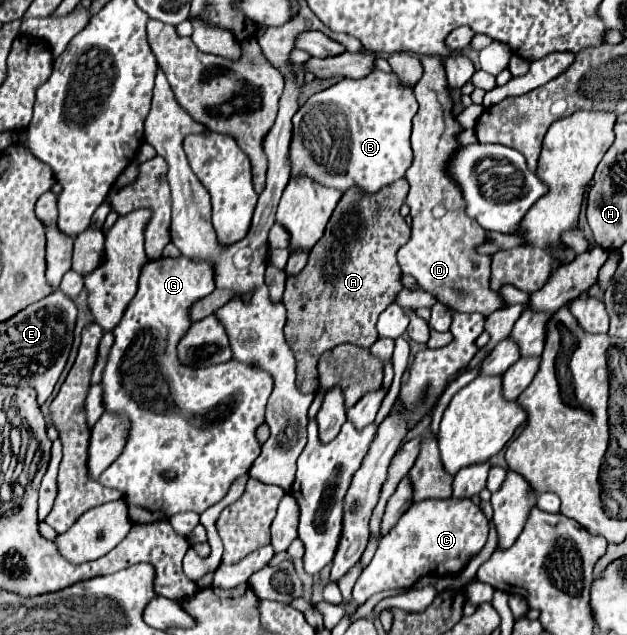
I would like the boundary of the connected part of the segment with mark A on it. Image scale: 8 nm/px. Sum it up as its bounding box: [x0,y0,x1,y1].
[284,179,410,393]

